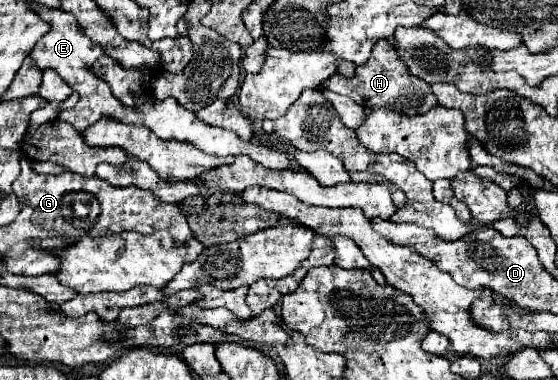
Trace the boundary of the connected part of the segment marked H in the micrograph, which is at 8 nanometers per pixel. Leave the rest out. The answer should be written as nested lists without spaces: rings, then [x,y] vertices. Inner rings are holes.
[[[385,39],[377,41],[377,47],[373,47],[373,51],[371,51],[369,63],[357,67],[353,77],[343,77],[341,73],[335,73],[321,87],[335,91],[339,95],[347,95],[365,109],[385,107],[385,109],[395,111],[395,113],[405,115],[405,117],[423,115],[423,113],[427,113],[427,111],[431,111],[433,107],[439,105],[437,97],[431,91],[431,85],[413,77],[409,73],[407,65],[399,59],[397,51],[393,51],[393,47],[389,47],[389,41],[385,41]]]

